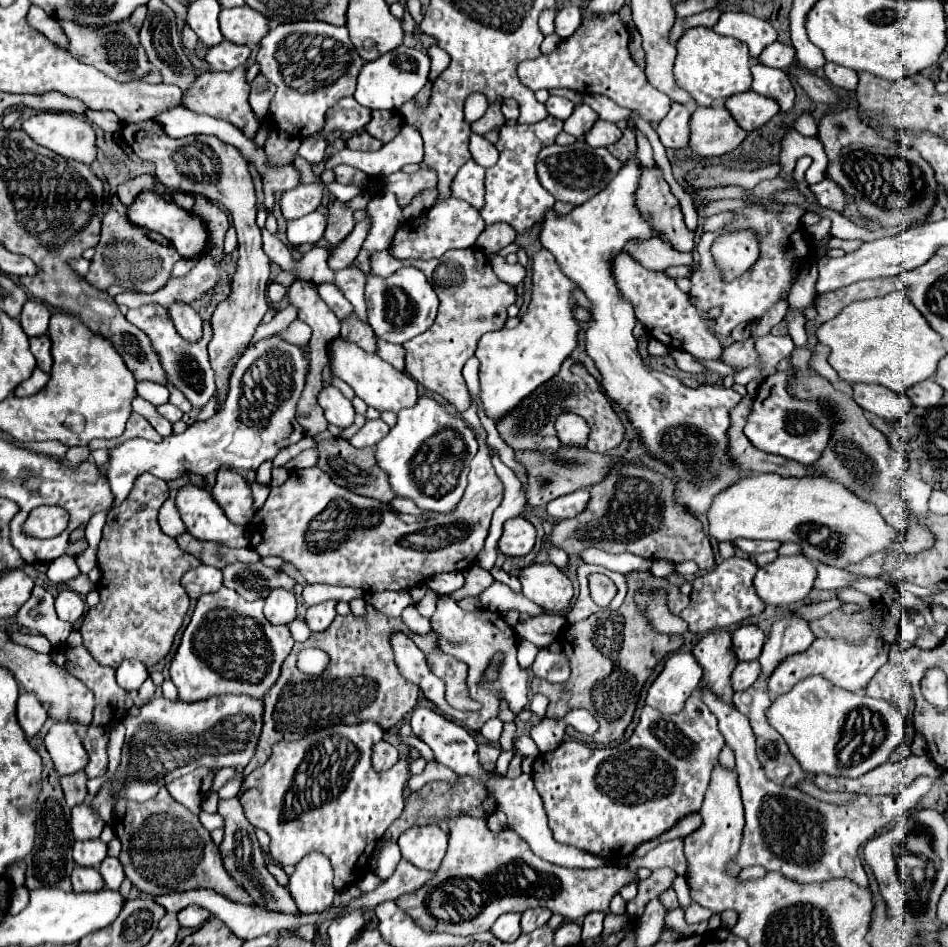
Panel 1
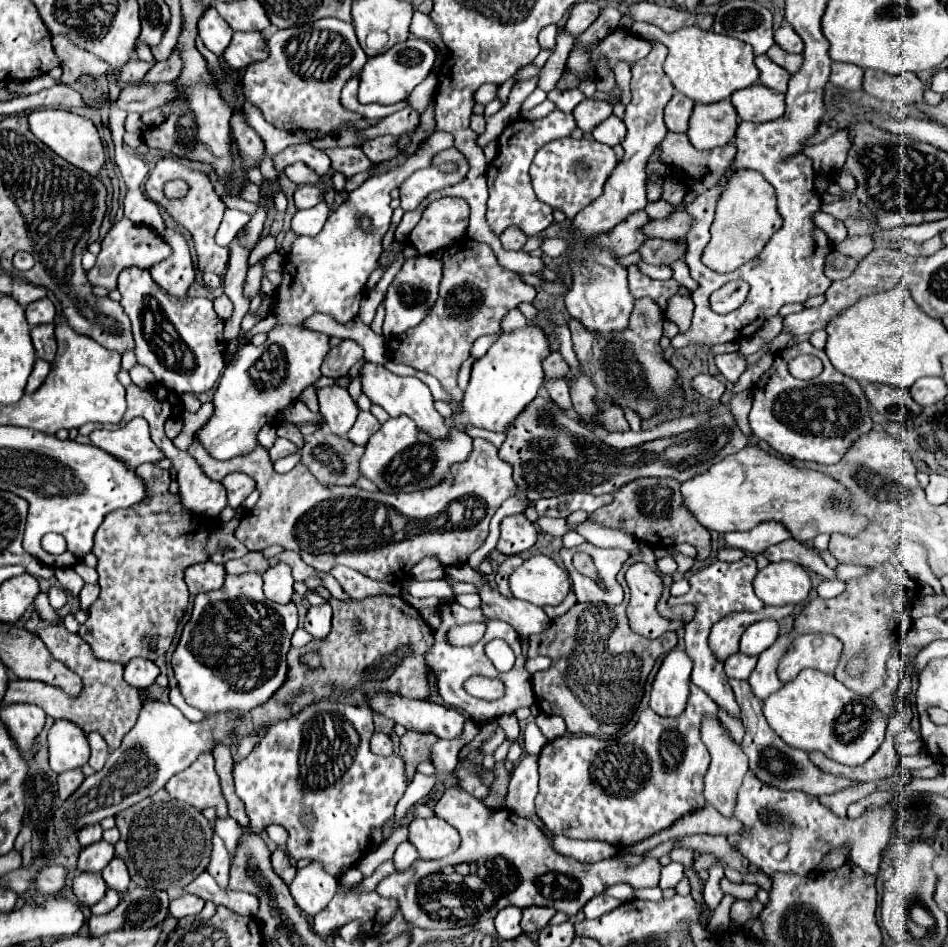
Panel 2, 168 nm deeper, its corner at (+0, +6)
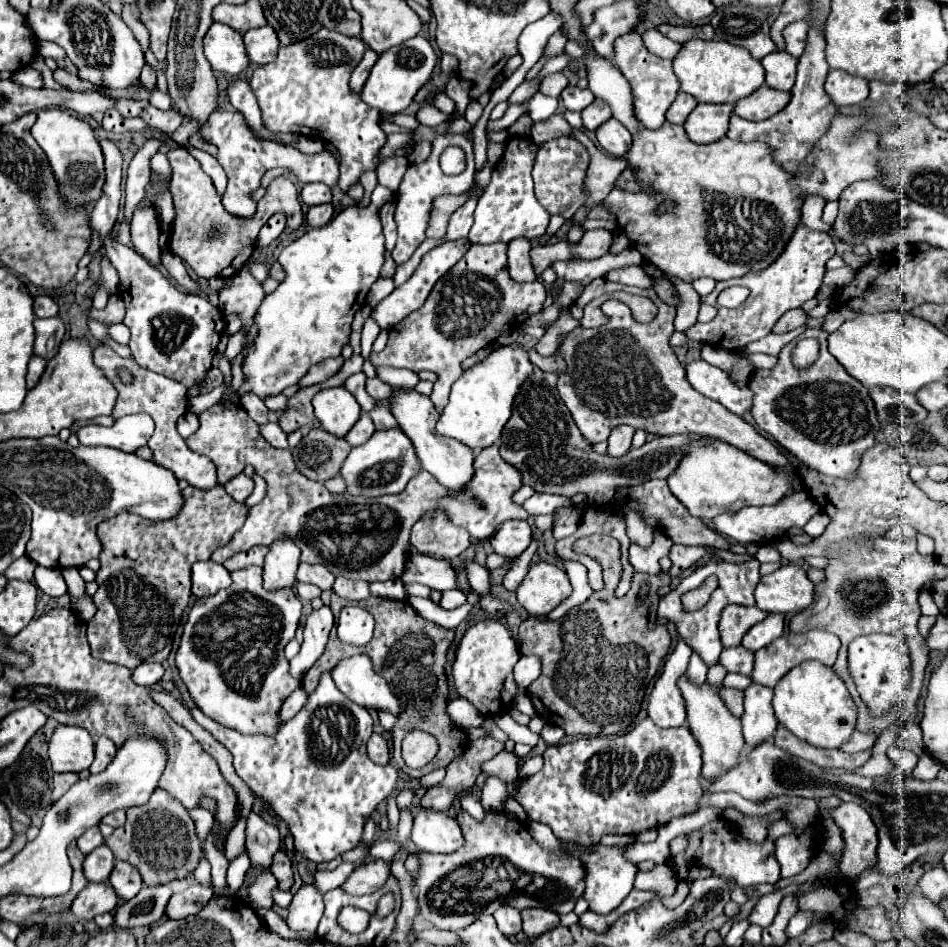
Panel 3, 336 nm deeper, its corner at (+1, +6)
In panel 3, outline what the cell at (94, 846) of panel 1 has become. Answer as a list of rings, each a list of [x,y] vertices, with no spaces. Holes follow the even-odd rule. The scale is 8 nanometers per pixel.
[[[106,844],[92,850],[84,860],[84,874],[90,882],[108,880],[112,868],[114,868],[114,856]]]

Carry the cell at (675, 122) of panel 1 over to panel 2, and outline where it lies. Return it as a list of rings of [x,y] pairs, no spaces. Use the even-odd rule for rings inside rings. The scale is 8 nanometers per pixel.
[[[675,94],[667,108],[665,108],[665,124],[671,132],[687,132],[687,124],[691,118],[695,102],[691,98],[687,98],[685,94]]]

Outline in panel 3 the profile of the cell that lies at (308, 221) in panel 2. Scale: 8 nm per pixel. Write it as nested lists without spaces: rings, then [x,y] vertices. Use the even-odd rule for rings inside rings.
[[[318,204],[318,206],[312,206],[312,208],[308,210],[306,222],[308,222],[312,228],[320,228],[320,226],[324,226],[324,224],[330,222],[332,214],[334,214],[332,204]]]

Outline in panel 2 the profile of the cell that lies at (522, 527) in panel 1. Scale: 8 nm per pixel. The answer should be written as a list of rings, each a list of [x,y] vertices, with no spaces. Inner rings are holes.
[[[523,514],[507,516],[501,522],[501,536],[497,542],[497,550],[501,554],[513,556],[529,550],[537,540],[537,530],[533,522],[529,522]]]

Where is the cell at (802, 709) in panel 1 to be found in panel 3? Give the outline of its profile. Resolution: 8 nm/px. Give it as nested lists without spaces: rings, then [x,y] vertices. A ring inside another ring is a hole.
[[[812,660],[792,668],[774,688],[774,716],[778,724],[788,728],[800,740],[818,748],[840,748],[856,732],[858,710],[848,694],[844,682],[832,672]]]

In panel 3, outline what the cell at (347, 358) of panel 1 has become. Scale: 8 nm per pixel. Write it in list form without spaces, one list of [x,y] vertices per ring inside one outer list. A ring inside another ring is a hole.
[[[394,388],[388,396],[390,400],[390,410],[394,414],[394,418],[398,420],[400,428],[410,436],[416,454],[420,456],[422,468],[428,470],[432,476],[436,476],[436,480],[450,488],[450,490],[460,490],[464,484],[468,484],[468,480],[472,478],[472,460],[474,460],[474,450],[468,448],[466,444],[460,444],[458,440],[452,440],[448,436],[442,436],[436,432],[436,420],[438,420],[438,412],[430,400],[430,396],[424,396],[420,392],[416,392],[414,388]]]

